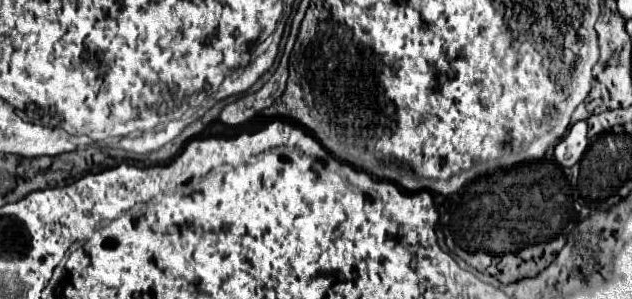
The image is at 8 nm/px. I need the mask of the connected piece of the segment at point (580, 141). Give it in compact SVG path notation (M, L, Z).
M578 121L572 125L566 137L556 143L554 147L554 157L562 167L572 167L574 163L580 161L582 153L586 151L588 137L586 137L586 121Z

